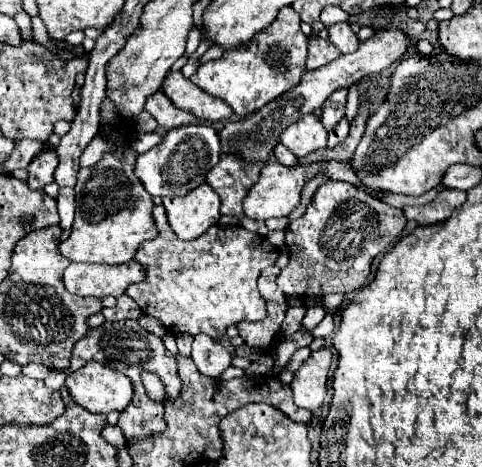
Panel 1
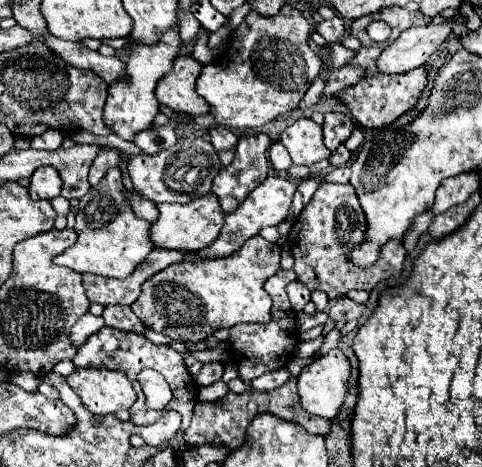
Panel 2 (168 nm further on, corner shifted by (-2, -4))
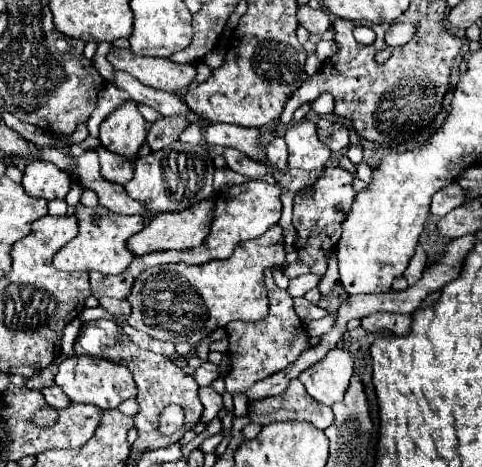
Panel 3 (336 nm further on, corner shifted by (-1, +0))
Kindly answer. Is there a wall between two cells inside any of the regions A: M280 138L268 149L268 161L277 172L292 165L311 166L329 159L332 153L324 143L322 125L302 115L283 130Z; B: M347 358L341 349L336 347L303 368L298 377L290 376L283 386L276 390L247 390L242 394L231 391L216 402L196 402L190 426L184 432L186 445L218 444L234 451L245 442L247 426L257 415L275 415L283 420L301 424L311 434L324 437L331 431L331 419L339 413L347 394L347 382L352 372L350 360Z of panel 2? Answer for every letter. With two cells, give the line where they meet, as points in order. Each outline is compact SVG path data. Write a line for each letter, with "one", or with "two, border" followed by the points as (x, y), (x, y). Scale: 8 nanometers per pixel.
A: two, border (280, 141), (288, 152), (293, 164)
B: two, border (297, 377), (297, 390), (301, 406), (312, 414), (330, 419)

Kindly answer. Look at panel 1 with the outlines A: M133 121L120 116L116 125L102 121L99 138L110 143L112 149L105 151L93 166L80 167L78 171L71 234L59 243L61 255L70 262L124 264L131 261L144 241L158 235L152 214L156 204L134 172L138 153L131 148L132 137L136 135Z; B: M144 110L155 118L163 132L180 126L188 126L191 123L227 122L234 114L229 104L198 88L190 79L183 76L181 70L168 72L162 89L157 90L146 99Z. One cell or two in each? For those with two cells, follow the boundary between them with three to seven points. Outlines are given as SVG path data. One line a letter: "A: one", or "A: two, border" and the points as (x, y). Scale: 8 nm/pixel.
A: one
B: two, border (162, 89), (161, 91), (164, 95), (176, 107), (188, 112), (198, 122)

